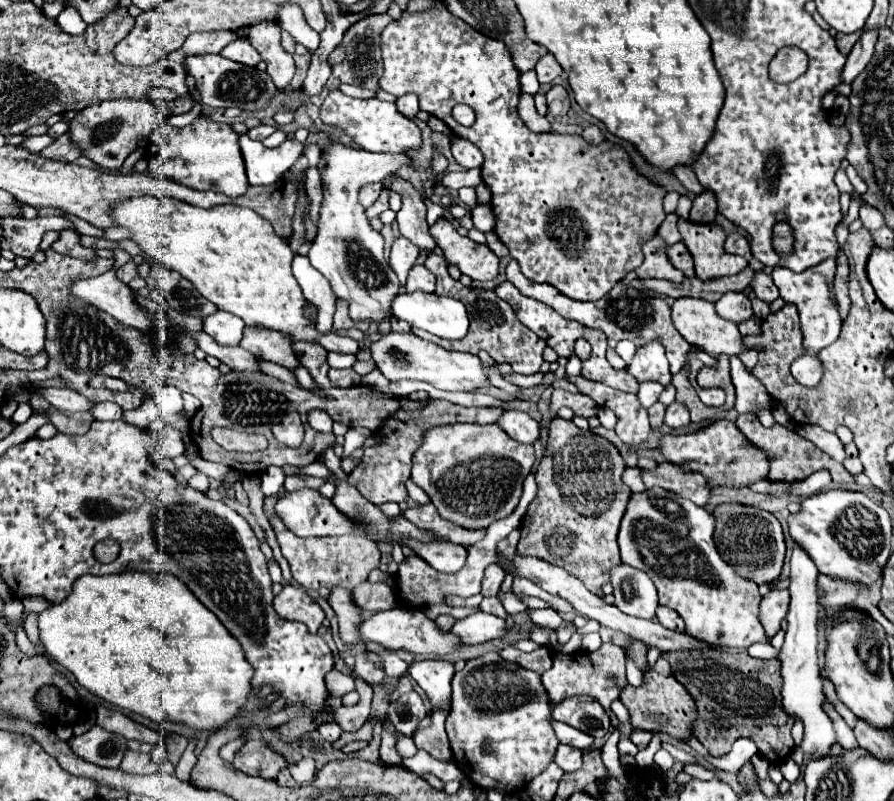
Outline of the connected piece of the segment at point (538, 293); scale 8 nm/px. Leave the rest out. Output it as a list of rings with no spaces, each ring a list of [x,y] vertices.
[[[510,261],[508,267],[506,267],[506,275],[508,275],[508,281],[514,283],[514,287],[526,295],[526,297],[532,297],[536,301],[542,301],[546,303],[548,307],[556,309],[556,313],[560,313],[562,317],[566,319],[572,319],[572,321],[578,321],[580,325],[584,327],[590,327],[590,329],[600,329],[606,333],[608,337],[608,345],[614,349],[618,341],[622,339],[628,339],[632,343],[636,343],[638,347],[642,345],[648,345],[650,341],[658,339],[662,341],[664,349],[666,349],[666,357],[670,361],[670,371],[672,375],[676,375],[680,369],[686,369],[688,375],[690,375],[690,381],[692,385],[696,383],[696,373],[700,367],[704,365],[716,365],[718,361],[714,361],[710,355],[706,353],[700,353],[700,351],[692,351],[692,347],[682,339],[682,335],[674,329],[672,325],[672,319],[670,319],[670,305],[660,299],[660,297],[654,297],[654,295],[648,295],[646,291],[642,289],[636,289],[632,285],[624,285],[624,283],[618,283],[606,297],[598,299],[598,301],[574,301],[574,299],[568,299],[568,297],[562,297],[562,293],[558,293],[558,289],[554,289],[552,285],[546,285],[546,283],[534,283],[526,277],[522,277],[522,271],[518,267],[516,261]]]

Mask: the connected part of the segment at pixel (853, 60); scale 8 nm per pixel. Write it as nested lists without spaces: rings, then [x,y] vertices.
[[[878,27],[874,29],[862,29],[862,37],[856,41],[856,45],[852,47],[846,67],[844,67],[844,83],[852,83],[854,77],[870,63],[872,53],[874,53],[874,45],[878,41]]]

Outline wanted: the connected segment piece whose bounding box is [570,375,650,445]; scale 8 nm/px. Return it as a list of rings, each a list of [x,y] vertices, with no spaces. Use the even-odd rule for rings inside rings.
[[[576,375],[570,377],[570,381],[588,397],[592,397],[600,407],[608,407],[616,413],[618,423],[616,423],[616,435],[628,443],[628,445],[638,445],[646,439],[650,433],[650,423],[648,423],[648,413],[640,405],[636,395],[630,393],[618,393],[616,389],[610,389],[602,383],[586,381],[584,377]]]

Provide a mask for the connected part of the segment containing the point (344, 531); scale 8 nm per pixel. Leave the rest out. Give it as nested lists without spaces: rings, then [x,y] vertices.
[[[300,489],[294,493],[286,493],[278,499],[274,507],[276,515],[282,519],[282,523],[298,537],[326,537],[326,535],[348,535],[348,533],[360,533],[362,525],[352,523],[348,517],[338,513],[338,509],[332,505],[330,499],[322,497],[314,489]]]

